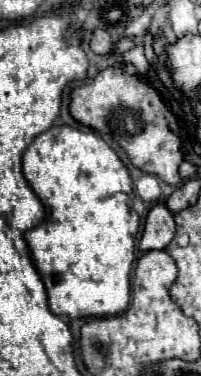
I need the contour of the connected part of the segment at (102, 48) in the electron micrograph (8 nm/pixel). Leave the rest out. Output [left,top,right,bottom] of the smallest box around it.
[89,28,113,54]

